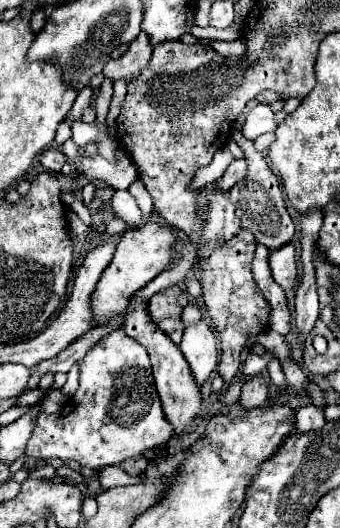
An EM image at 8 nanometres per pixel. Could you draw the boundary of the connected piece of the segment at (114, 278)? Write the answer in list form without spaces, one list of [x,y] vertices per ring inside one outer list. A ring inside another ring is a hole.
[[[146,223],[138,229],[126,231],[114,251],[110,265],[104,269],[102,279],[98,281],[98,289],[92,293],[92,311],[94,321],[104,321],[116,313],[122,313],[128,305],[128,299],[142,289],[148,281],[152,281],[158,273],[166,271],[172,263],[172,245],[176,243],[176,231],[168,225]]]

